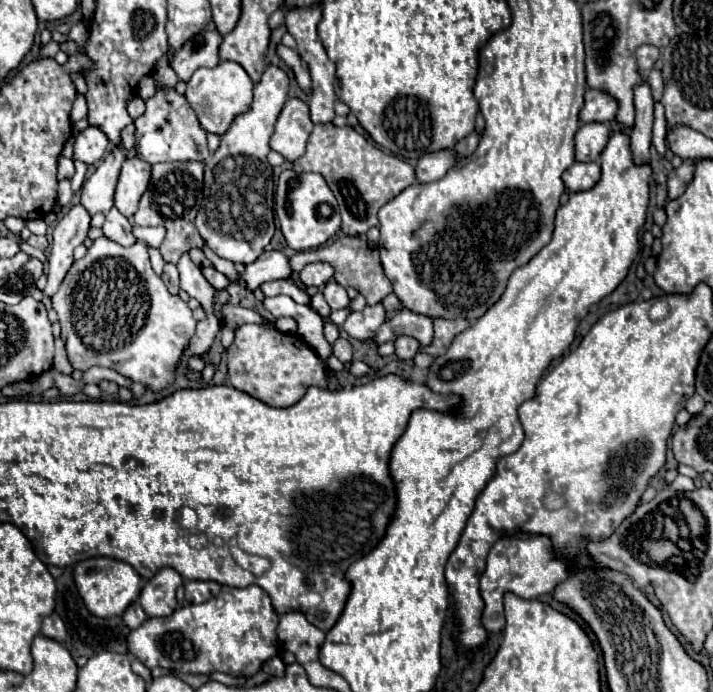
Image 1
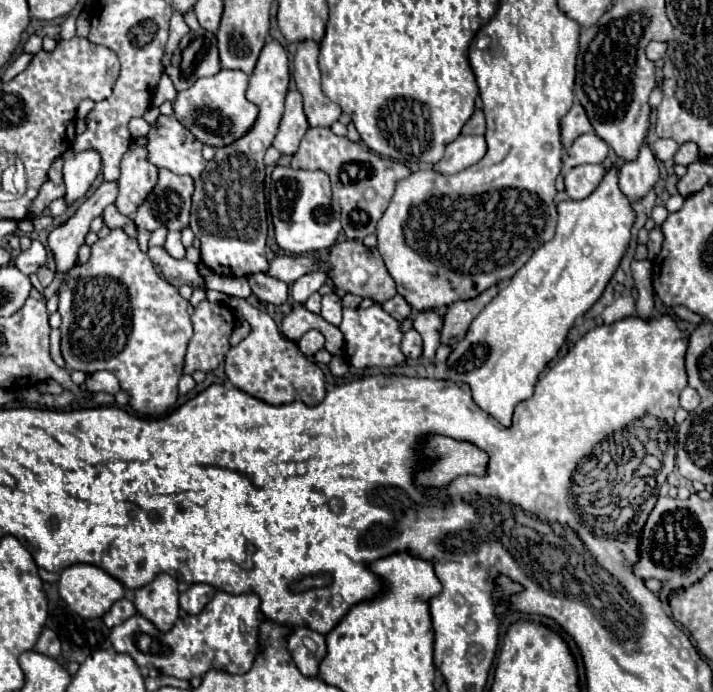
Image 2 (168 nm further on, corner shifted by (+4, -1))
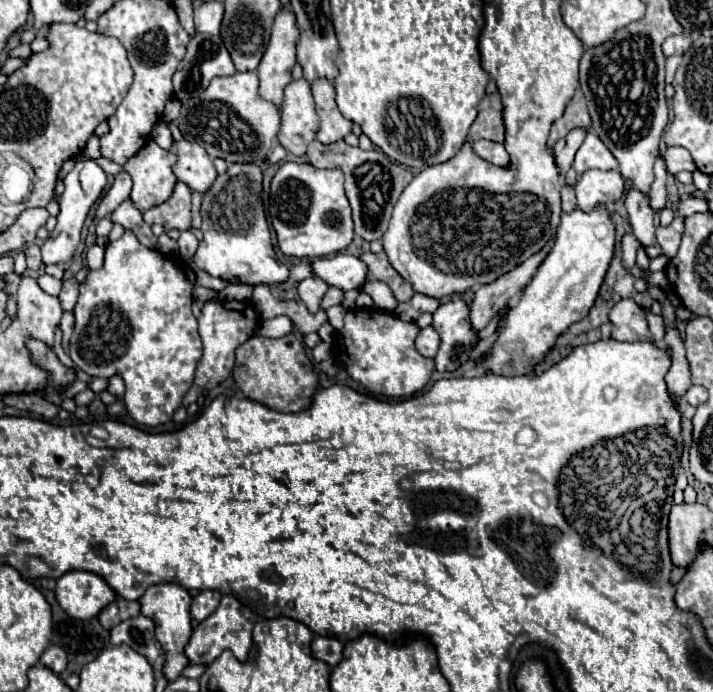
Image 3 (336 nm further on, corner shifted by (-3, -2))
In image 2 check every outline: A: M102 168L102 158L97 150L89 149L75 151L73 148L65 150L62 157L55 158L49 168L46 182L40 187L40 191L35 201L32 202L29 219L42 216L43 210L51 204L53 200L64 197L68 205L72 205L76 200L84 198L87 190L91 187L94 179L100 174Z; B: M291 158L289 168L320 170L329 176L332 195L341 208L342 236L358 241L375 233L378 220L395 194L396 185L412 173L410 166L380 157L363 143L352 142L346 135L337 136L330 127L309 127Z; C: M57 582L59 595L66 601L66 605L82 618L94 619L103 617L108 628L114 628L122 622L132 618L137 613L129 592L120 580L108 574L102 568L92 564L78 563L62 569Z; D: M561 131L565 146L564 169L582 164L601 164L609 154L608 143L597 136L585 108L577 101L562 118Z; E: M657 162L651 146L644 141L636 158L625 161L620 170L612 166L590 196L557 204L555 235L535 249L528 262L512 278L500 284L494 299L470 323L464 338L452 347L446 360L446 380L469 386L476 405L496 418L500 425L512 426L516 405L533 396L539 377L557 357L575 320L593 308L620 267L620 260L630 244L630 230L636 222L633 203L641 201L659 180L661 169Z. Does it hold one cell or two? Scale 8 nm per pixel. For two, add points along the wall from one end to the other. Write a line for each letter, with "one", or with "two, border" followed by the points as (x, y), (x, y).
A: two, border (62, 157), (62, 177), (63, 196)
B: one
C: two, border (127, 596), (125, 595), (118, 599), (103, 616)
D: two, border (594, 133), (581, 133), (565, 149)
E: two, border (619, 170), (618, 186), (633, 202)

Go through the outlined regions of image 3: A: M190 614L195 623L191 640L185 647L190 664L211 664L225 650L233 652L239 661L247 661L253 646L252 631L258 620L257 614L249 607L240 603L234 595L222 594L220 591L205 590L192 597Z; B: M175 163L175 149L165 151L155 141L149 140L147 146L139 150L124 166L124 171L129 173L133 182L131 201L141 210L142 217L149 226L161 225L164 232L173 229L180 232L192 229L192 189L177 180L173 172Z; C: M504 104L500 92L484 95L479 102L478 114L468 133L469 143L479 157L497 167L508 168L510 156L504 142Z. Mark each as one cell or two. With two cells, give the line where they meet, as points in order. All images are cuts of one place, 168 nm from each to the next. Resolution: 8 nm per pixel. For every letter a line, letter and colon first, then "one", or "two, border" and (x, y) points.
A: two, border (222, 594), (216, 608), (201, 622), (195, 623)
B: two, border (178, 181), (174, 185), (168, 199), (142, 212)
C: two, border (470, 143), (480, 138), (485, 138), (503, 144)

